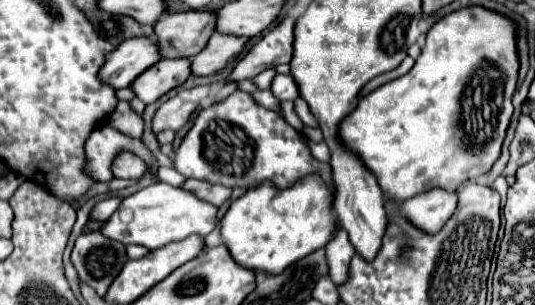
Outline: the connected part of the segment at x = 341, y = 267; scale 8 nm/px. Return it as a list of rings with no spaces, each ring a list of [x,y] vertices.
[[[338,227],[334,237],[326,243],[326,255],[328,255],[328,267],[330,267],[330,277],[336,285],[344,283],[348,275],[348,263],[354,255],[354,247],[348,239],[348,233]]]

